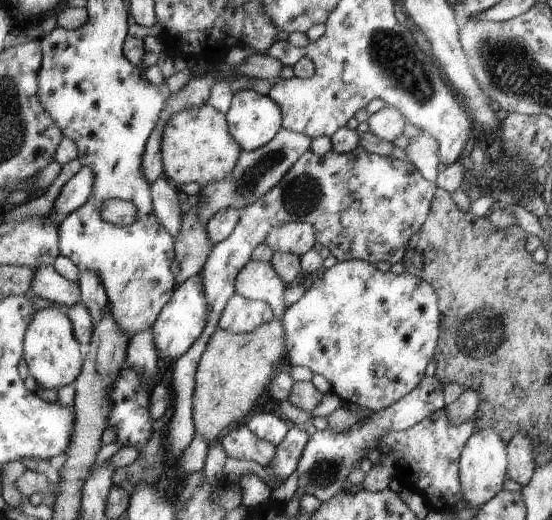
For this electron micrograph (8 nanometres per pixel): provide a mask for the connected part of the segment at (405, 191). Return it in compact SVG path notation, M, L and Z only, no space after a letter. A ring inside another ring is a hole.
M359 147L347 154L336 153L331 149L323 156L309 150L295 165L285 174L279 185L274 186L267 194L264 194L257 202L244 208L239 222L234 226L229 236L213 245L205 264L200 272L203 279L204 294L207 295L209 306L207 326L201 336L197 338L192 348L173 362L171 370L170 394L173 399L170 421L166 428L168 453L175 459L179 459L185 449L191 446L196 437L196 429L193 422L192 398L196 388L196 372L199 368L200 358L208 349L207 344L212 334L219 328L221 313L227 308L229 300L236 295L235 280L241 269L253 260L252 253L267 238L271 228L283 223L304 222L309 223L316 231L316 240L321 242L330 254L338 261L359 259L376 265L377 262L389 262L395 264L407 256L408 246L413 236L424 226L430 213L430 204L436 194L436 183L428 179L407 160L399 160L393 156L378 155Z

